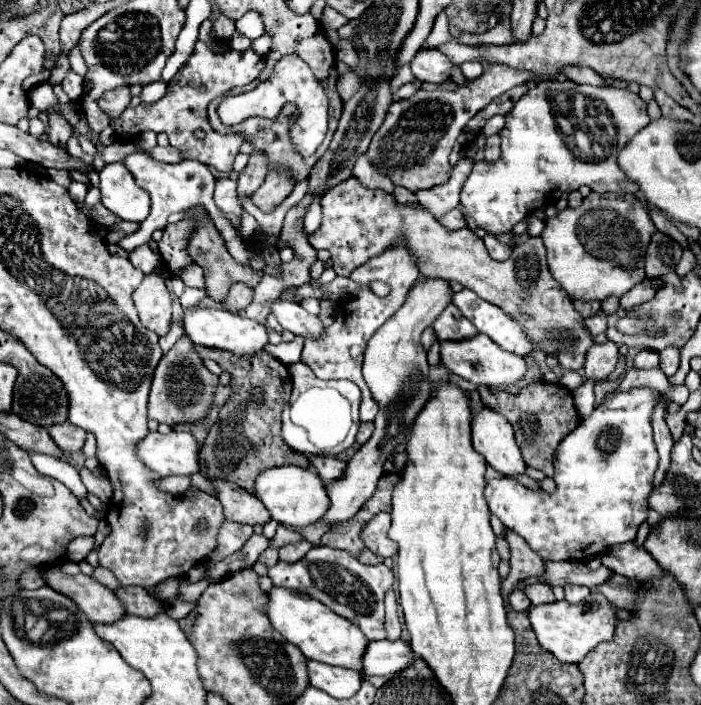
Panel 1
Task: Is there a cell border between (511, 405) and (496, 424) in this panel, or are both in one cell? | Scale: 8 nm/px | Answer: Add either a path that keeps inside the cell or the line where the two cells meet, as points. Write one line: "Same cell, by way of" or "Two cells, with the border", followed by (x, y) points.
Two cells, with the border (485, 406), (494, 409), (494, 411), (499, 411), (507, 419), (507, 422), (511, 423), (511, 426), (514, 428), (516, 443), (520, 447), (522, 455)

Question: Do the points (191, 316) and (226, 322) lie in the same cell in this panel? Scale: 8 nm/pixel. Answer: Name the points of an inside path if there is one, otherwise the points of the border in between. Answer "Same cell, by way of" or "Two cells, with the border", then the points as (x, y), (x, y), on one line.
Same cell, by way of (208, 319)

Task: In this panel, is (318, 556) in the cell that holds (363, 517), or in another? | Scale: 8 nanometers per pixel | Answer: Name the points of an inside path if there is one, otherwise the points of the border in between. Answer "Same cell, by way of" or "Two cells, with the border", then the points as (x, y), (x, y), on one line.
Two cells, with the border (318, 546), (346, 550), (350, 555), (358, 559), (360, 563), (366, 565), (377, 565), (380, 563)

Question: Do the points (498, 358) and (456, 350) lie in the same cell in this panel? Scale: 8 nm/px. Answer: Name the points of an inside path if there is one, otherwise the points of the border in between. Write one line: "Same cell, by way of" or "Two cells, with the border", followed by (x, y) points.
Same cell, by way of (477, 347)

